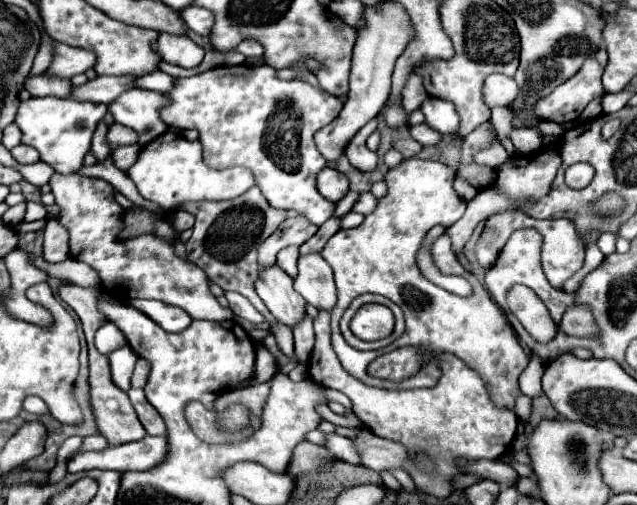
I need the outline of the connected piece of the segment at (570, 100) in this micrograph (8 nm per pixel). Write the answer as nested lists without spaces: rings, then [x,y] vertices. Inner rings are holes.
[[[589,57],[577,75],[555,87],[555,91],[547,97],[541,97],[533,105],[531,113],[543,121],[555,123],[579,119],[579,115],[593,97],[605,95],[601,85],[601,73],[603,67],[593,57]]]

